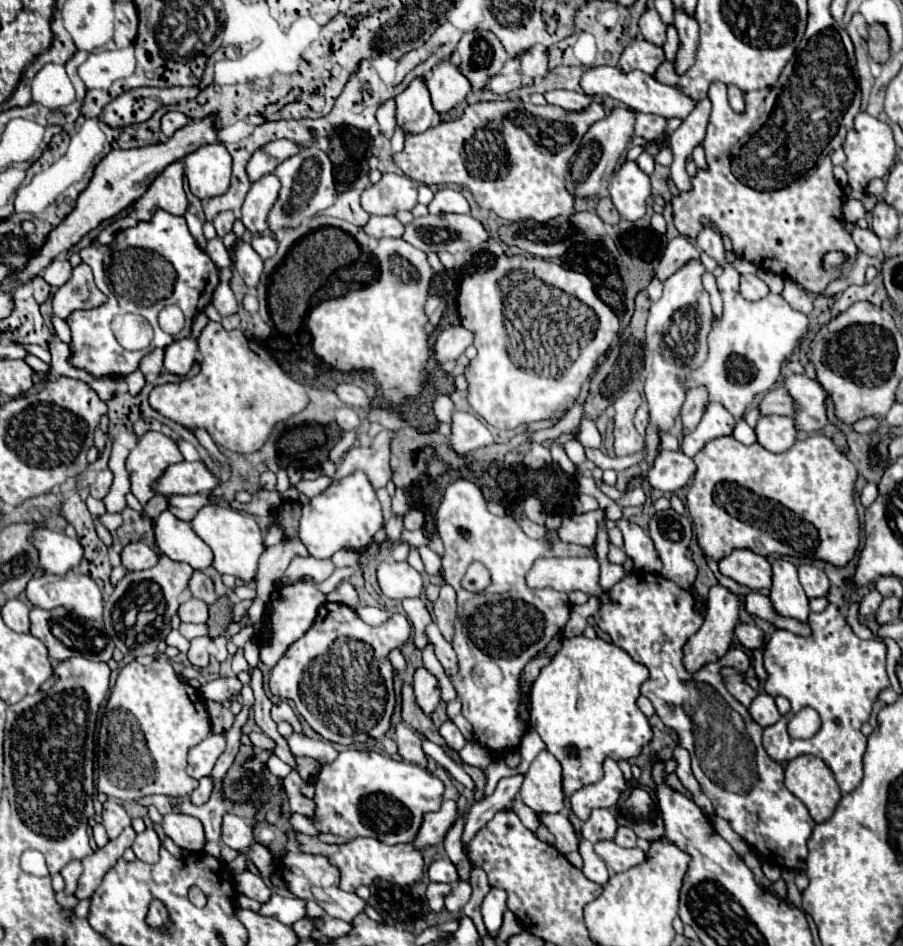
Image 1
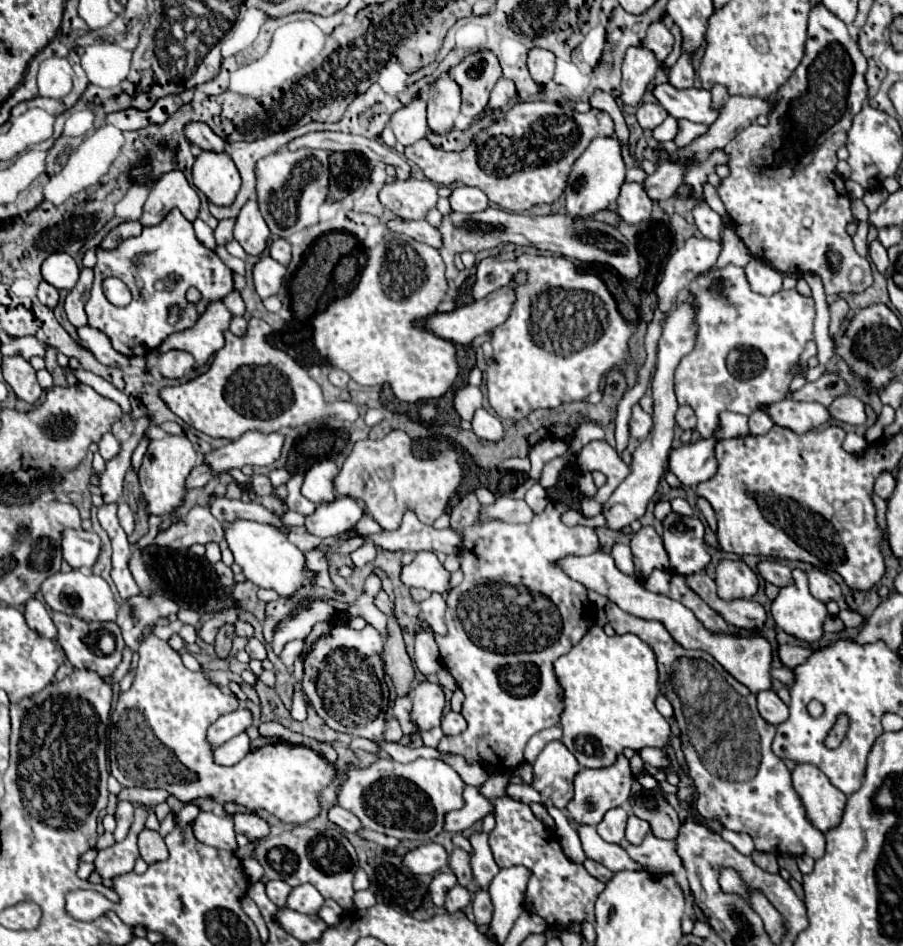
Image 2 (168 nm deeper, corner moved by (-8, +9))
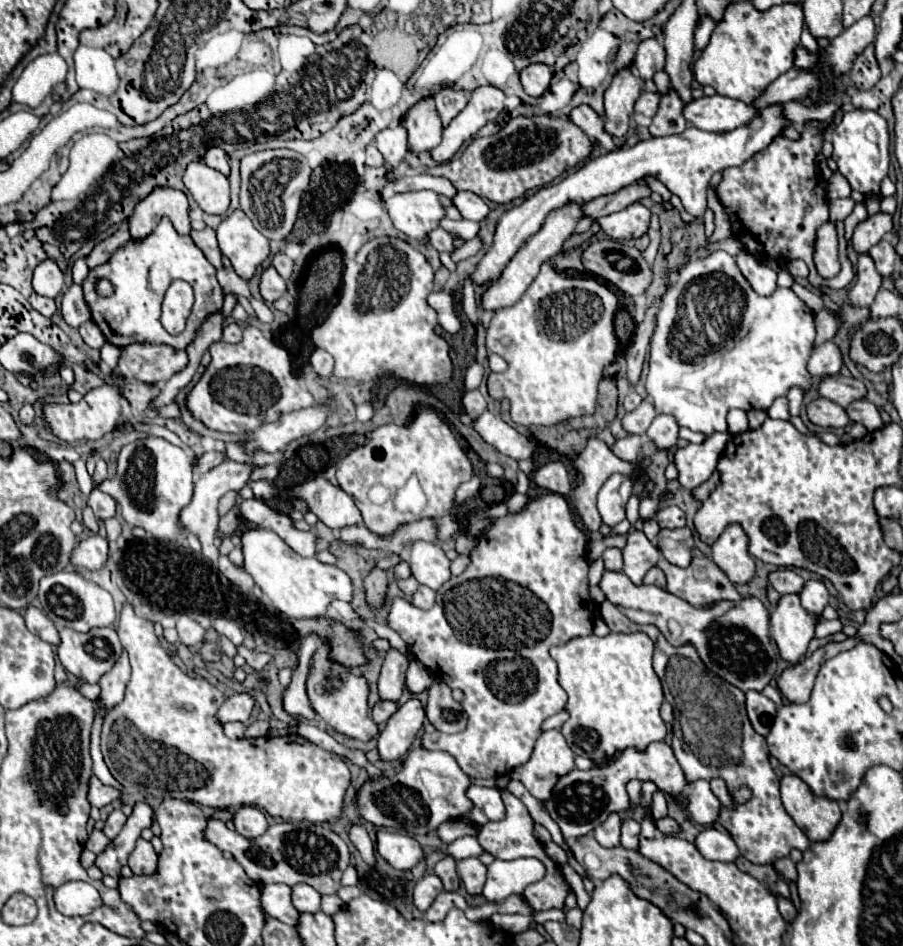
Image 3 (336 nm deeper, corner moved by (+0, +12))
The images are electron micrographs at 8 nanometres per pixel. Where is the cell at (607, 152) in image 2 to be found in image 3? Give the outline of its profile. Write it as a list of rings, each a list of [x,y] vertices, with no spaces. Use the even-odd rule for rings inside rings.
[[[565,206],[565,210],[557,210],[557,214],[551,214],[545,220],[545,226],[511,258],[501,278],[487,288],[487,292],[483,294],[483,308],[501,310],[505,306],[513,306],[513,302],[517,302],[525,294],[525,290],[531,286],[533,278],[539,274],[541,264],[551,260],[561,250],[563,242],[573,234],[573,228],[577,226],[579,218],[581,218],[581,206]]]

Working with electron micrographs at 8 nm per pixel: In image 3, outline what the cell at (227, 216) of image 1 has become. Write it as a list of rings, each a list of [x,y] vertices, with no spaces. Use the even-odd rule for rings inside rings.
[[[205,228],[205,230],[193,230],[191,232],[191,238],[195,242],[195,246],[205,254],[205,258],[215,266],[215,268],[221,268],[223,266],[223,260],[221,260],[221,252],[217,250],[217,236],[215,236],[215,230],[213,228]]]

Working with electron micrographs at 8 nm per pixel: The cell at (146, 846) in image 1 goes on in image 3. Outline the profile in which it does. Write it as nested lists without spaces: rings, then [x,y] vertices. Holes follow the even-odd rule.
[[[139,838],[135,850],[129,856],[129,868],[133,874],[153,874],[157,870],[157,854],[151,842]]]

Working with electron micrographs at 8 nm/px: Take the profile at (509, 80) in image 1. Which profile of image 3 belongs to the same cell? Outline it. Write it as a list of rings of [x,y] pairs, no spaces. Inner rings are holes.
[[[495,86],[475,88],[469,94],[465,110],[443,130],[443,140],[431,150],[431,158],[437,164],[451,160],[467,140],[471,140],[487,122],[495,120],[503,112],[503,100],[505,94]]]

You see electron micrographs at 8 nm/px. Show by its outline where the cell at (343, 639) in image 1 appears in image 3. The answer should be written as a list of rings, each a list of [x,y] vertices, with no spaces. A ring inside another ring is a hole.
[[[321,644],[321,648],[315,652],[315,658],[313,658],[315,660],[313,672],[307,678],[307,694],[309,694],[311,706],[317,712],[317,716],[335,732],[367,742],[379,734],[377,724],[369,718],[369,708],[367,708],[369,686],[363,676],[355,676],[349,672],[349,668],[329,662],[327,652],[329,652],[329,646]]]

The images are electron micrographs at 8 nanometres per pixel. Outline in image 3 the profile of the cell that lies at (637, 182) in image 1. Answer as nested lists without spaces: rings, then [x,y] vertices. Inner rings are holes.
[[[635,202],[633,206],[627,206],[625,210],[619,210],[615,214],[609,214],[597,220],[601,230],[613,240],[641,238],[643,234],[647,234],[649,222],[651,222],[651,212],[639,202]]]

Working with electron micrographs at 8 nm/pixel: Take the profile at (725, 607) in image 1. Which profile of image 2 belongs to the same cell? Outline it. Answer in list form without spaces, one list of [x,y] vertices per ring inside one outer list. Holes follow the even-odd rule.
[[[729,559],[719,561],[715,583],[717,583],[717,595],[725,601],[751,599],[759,587],[755,571],[751,571],[743,561],[729,561]]]

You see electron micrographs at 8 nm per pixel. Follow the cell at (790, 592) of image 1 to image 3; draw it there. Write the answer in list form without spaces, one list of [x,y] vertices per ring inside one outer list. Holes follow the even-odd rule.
[[[781,596],[779,606],[771,612],[769,621],[769,633],[777,642],[779,656],[789,664],[801,662],[813,638],[813,630],[815,616],[803,610],[799,596]]]

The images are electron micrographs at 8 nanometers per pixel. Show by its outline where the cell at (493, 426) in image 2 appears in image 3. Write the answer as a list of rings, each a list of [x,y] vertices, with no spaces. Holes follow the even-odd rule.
[[[485,410],[477,418],[475,430],[481,434],[481,438],[485,442],[489,442],[501,454],[511,456],[515,460],[527,460],[527,458],[531,458],[531,454],[535,450],[535,444],[533,444],[533,440],[529,436],[519,434],[513,426],[503,422],[501,416],[491,414],[489,410]]]

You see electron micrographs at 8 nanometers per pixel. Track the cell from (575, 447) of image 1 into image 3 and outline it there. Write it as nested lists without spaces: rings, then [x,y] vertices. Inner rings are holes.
[[[629,434],[629,436],[621,438],[621,440],[617,440],[617,442],[611,446],[611,450],[613,450],[619,458],[625,458],[627,462],[633,462],[633,460],[637,458],[639,450],[641,450],[641,444],[643,444],[643,438],[641,438],[641,436]]]

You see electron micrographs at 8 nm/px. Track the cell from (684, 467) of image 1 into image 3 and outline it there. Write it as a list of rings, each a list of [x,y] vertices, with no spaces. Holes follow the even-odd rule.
[[[713,434],[703,444],[687,444],[675,454],[675,464],[679,470],[679,482],[683,488],[693,490],[701,486],[715,472],[715,456],[719,458],[729,434]]]

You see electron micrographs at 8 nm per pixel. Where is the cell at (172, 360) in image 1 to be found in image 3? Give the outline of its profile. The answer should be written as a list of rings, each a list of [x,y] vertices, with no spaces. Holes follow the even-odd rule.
[[[129,344],[121,348],[117,370],[123,378],[135,378],[145,384],[167,382],[173,374],[185,370],[187,352],[167,344]]]

